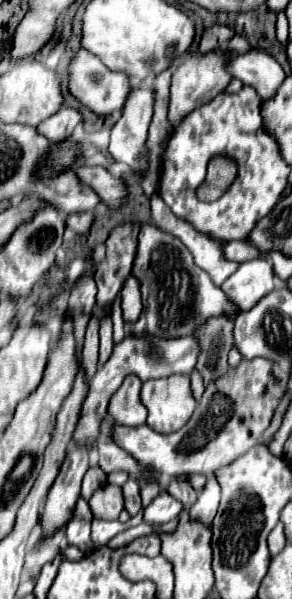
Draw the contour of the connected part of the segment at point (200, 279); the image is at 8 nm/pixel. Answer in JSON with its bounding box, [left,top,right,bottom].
[132,222,232,338]

